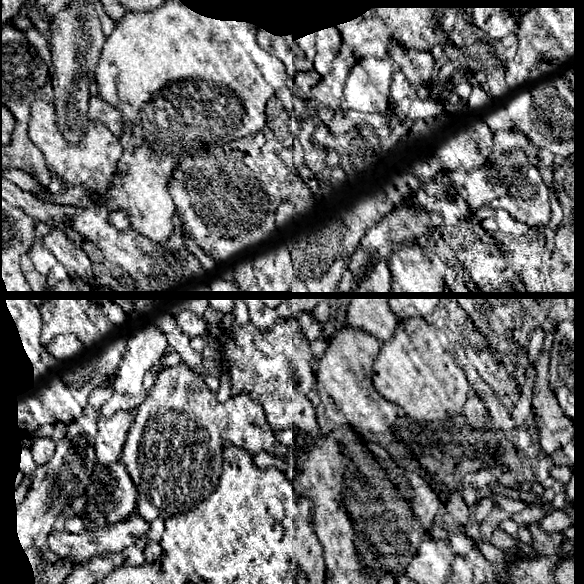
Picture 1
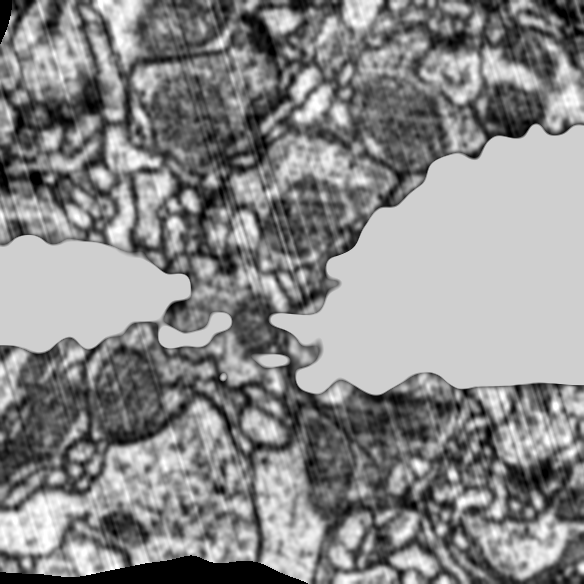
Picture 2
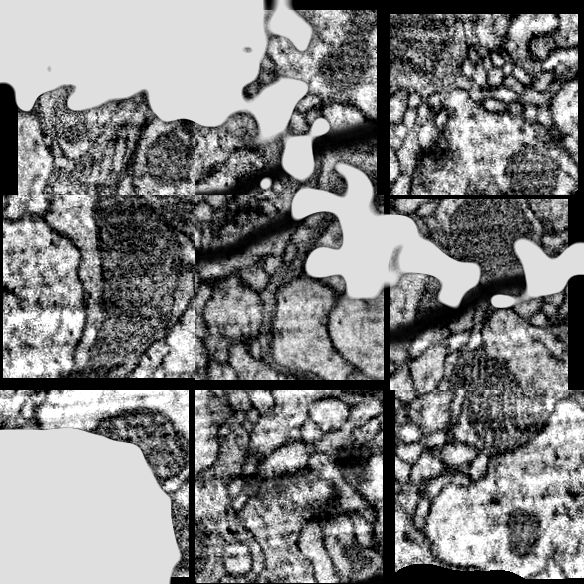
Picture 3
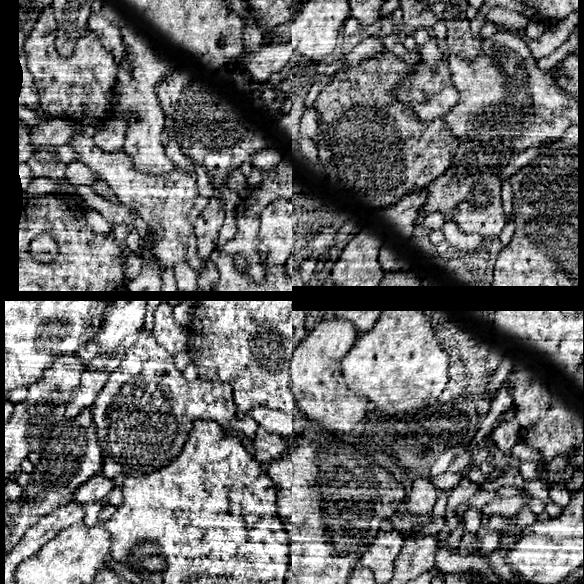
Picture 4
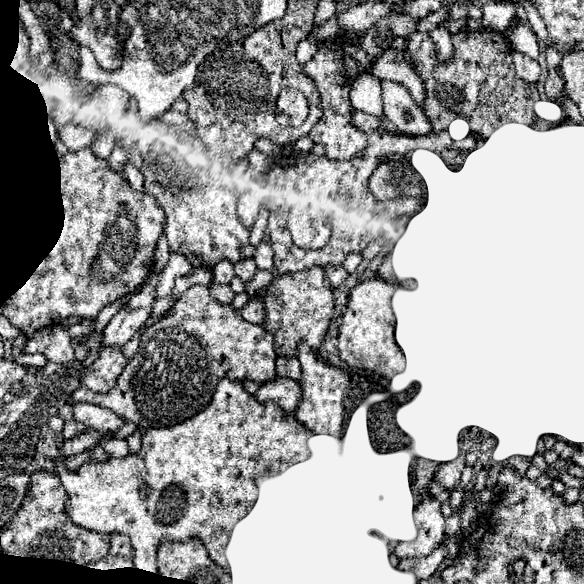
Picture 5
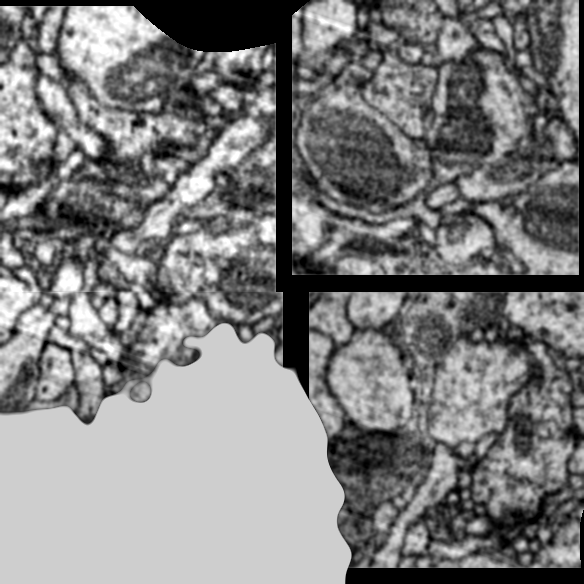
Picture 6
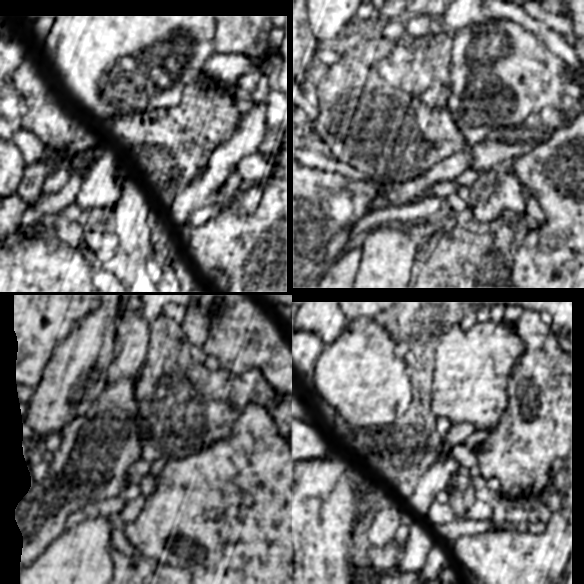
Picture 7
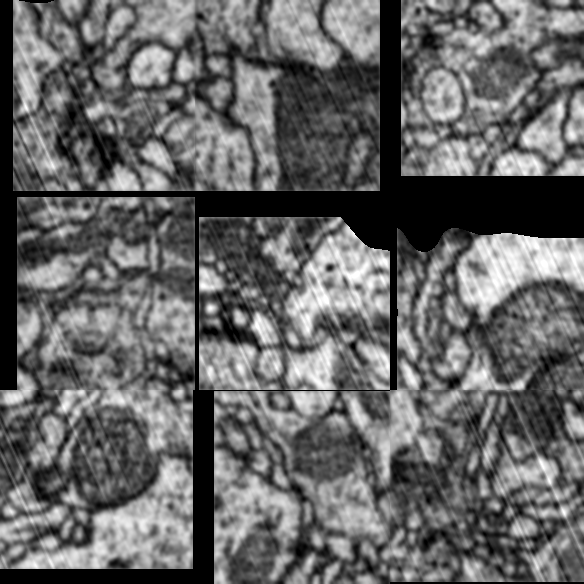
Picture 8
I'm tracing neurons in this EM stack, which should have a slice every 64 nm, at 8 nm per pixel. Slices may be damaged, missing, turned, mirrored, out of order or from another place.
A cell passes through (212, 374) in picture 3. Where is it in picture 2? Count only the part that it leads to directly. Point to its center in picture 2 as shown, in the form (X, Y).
(260, 399)

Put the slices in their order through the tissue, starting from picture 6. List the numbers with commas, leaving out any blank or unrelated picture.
6, 7, 2, 4, 1, 8, 5, 3

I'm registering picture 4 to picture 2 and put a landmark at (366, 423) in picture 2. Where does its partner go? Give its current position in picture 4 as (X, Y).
(381, 446)

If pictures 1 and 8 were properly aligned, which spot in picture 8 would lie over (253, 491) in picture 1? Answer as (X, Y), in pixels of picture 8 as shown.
(188, 495)

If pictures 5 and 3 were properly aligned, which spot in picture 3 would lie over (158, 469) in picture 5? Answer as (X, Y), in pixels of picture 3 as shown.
(507, 499)

